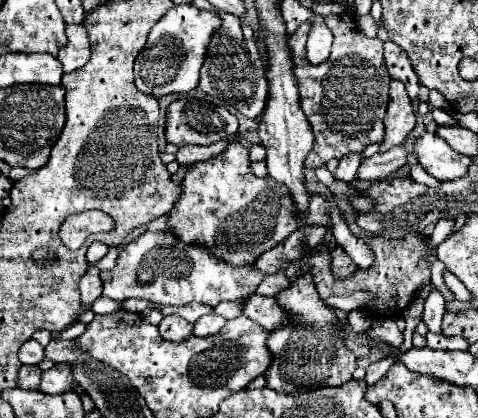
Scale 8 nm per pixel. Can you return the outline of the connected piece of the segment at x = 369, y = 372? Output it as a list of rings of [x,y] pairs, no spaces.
[[[396,356],[384,357],[378,362],[371,364],[366,369],[364,381],[368,386],[375,384],[386,372],[390,369],[392,364],[396,362]]]

